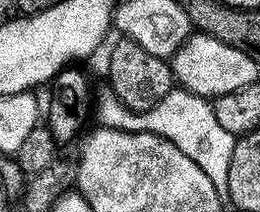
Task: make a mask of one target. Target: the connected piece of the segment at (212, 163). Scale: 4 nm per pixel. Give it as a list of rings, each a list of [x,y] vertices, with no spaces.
[[[174,87],[167,93],[166,99],[162,99],[162,103],[142,113],[130,112],[116,96],[108,93],[101,99],[97,107],[95,104],[94,119],[95,117],[96,123],[101,128],[131,132],[133,127],[139,127],[145,133],[157,133],[170,143],[174,143],[178,151],[190,155],[190,159],[194,159],[194,163],[198,163],[198,167],[202,167],[202,171],[210,175],[210,183],[214,183],[216,189],[221,191],[226,189],[227,172],[230,168],[232,152],[236,146],[236,137],[218,123],[213,106],[196,93]]]

